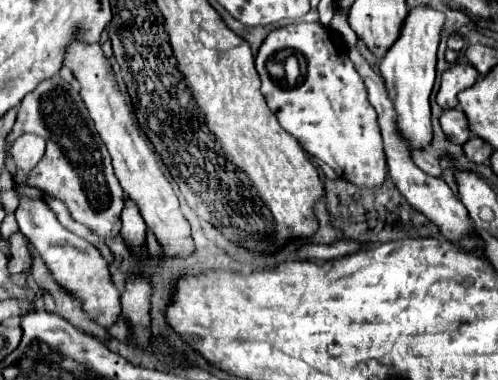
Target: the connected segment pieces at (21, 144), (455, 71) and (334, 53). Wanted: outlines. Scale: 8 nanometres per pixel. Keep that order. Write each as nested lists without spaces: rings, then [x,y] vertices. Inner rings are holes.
[[[24,134],[20,138],[16,138],[12,142],[12,150],[10,150],[10,156],[14,158],[16,166],[18,166],[18,174],[14,176],[14,182],[20,186],[24,184],[24,178],[26,174],[38,164],[38,160],[42,158],[44,154],[44,148],[46,148],[46,142],[44,138],[36,136],[36,134]]]
[[[468,62],[452,64],[440,78],[440,90],[438,90],[438,96],[436,96],[438,106],[442,110],[456,108],[458,106],[456,94],[464,88],[470,88],[476,82],[476,78],[478,78],[478,74]]]
[[[294,22],[276,28],[266,36],[256,54],[256,70],[262,80],[262,94],[270,110],[276,114],[280,126],[292,134],[310,156],[332,166],[340,178],[346,178],[358,188],[374,188],[386,180],[388,168],[380,128],[376,122],[376,110],[372,110],[372,104],[368,102],[364,82],[360,74],[356,74],[356,68],[352,66],[348,50],[338,32],[322,24],[306,22]]]

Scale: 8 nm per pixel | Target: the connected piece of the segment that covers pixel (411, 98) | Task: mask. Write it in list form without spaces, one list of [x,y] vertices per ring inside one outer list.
[[[418,6],[408,12],[408,18],[402,26],[400,38],[380,62],[380,74],[384,78],[388,96],[392,98],[396,110],[396,128],[398,134],[408,142],[412,150],[424,150],[432,144],[432,124],[430,124],[430,94],[436,80],[436,50],[440,42],[440,30],[444,24],[444,14],[430,8]]]

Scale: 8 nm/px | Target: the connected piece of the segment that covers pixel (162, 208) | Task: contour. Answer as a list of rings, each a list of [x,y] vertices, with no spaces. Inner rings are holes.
[[[72,42],[64,62],[74,72],[76,80],[82,86],[80,96],[94,120],[96,132],[100,134],[100,138],[104,140],[104,144],[112,156],[114,174],[120,180],[122,190],[138,204],[140,214],[142,214],[146,226],[150,228],[150,232],[156,236],[158,244],[162,246],[164,256],[170,260],[190,258],[196,252],[196,244],[190,234],[190,224],[180,210],[180,204],[178,204],[178,198],[176,198],[172,186],[168,184],[168,180],[164,178],[164,174],[160,170],[156,152],[152,150],[150,142],[140,136],[140,130],[134,124],[134,118],[130,116],[130,110],[122,98],[122,94],[116,90],[114,74],[110,70],[108,60],[102,54],[100,44],[88,46],[82,42]]]

